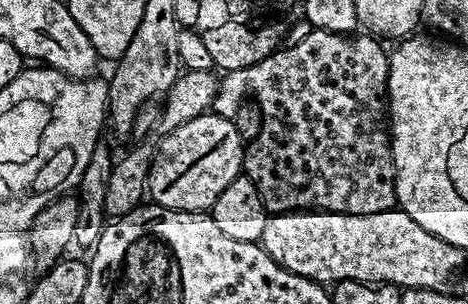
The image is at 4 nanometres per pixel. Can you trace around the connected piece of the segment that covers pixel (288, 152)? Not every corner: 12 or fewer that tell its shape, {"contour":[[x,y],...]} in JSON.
{"contour":[[312,30],[242,70],[268,214],[396,208],[389,53]]}

